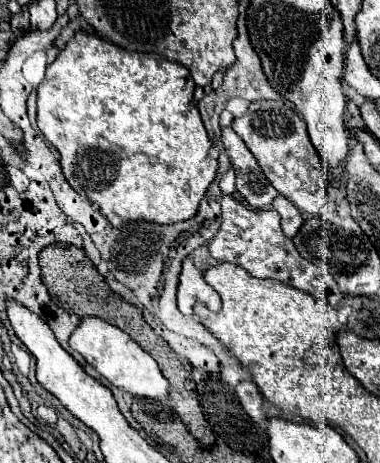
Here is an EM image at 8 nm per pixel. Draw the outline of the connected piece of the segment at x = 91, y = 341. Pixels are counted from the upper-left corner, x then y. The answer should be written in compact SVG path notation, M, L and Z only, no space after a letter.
M100 317L80 319L80 325L70 335L70 347L78 351L104 379L122 391L150 399L164 399L168 395L168 381L160 373L158 363L128 333Z

